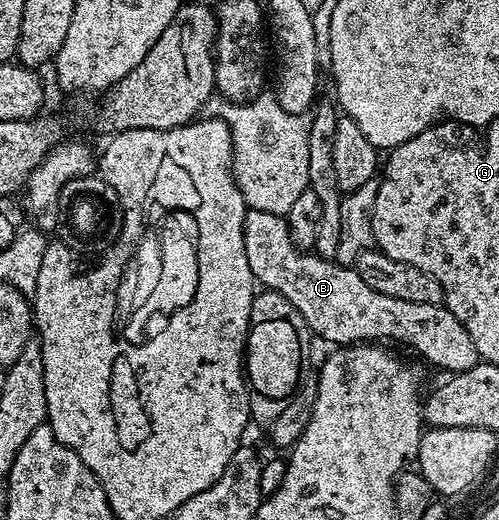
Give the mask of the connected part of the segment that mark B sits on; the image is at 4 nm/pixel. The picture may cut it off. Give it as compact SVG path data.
M248 208L243 227L245 238L245 258L249 258L249 270L253 270L256 285L289 298L289 302L305 318L307 328L315 331L331 346L350 346L368 342L391 342L408 344L415 348L419 356L424 356L435 368L444 368L444 373L464 372L480 363L477 346L473 346L473 338L469 338L469 330L461 326L461 322L443 304L429 302L404 302L401 298L389 298L389 294L381 294L373 290L356 272L354 267L336 264L334 260L322 260L307 250L296 248L291 240L286 219L277 214L269 214L265 210Z

